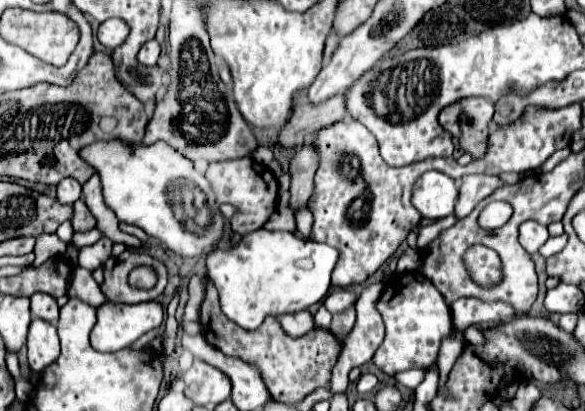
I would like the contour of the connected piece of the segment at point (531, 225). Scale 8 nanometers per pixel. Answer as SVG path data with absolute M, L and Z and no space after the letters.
M524 221L520 225L520 245L530 253L534 255L548 239L548 229L544 225L540 225L538 221Z

